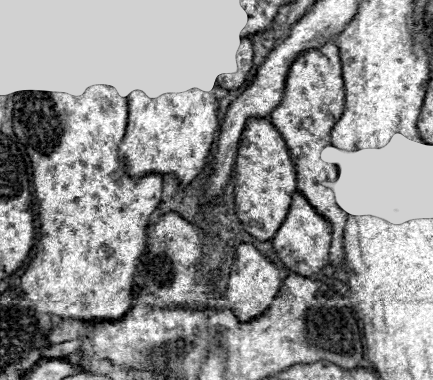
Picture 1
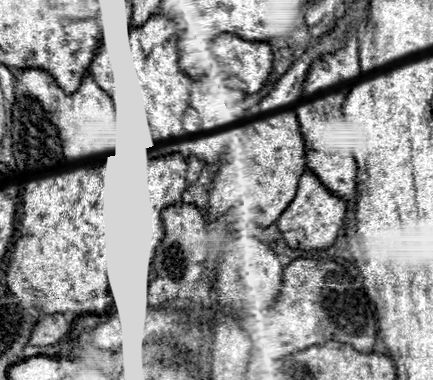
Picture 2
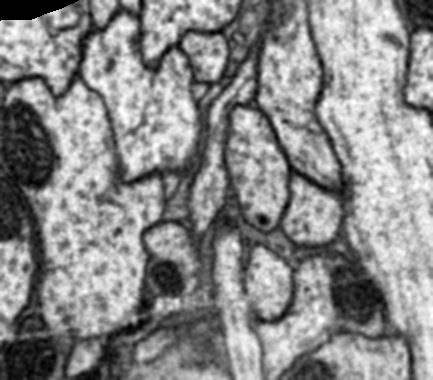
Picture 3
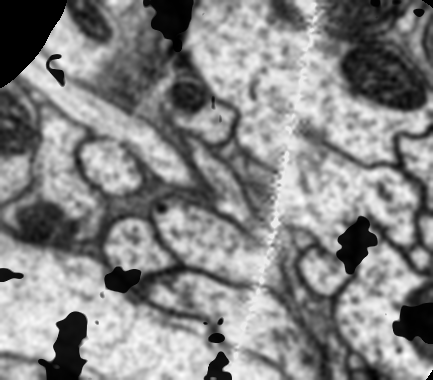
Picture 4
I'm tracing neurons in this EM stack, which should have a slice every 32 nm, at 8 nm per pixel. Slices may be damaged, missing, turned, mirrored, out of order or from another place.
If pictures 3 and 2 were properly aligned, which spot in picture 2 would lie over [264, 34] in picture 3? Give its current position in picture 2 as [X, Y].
[312, 54]

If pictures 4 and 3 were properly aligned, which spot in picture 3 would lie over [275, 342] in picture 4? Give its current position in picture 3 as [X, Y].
[290, 39]

